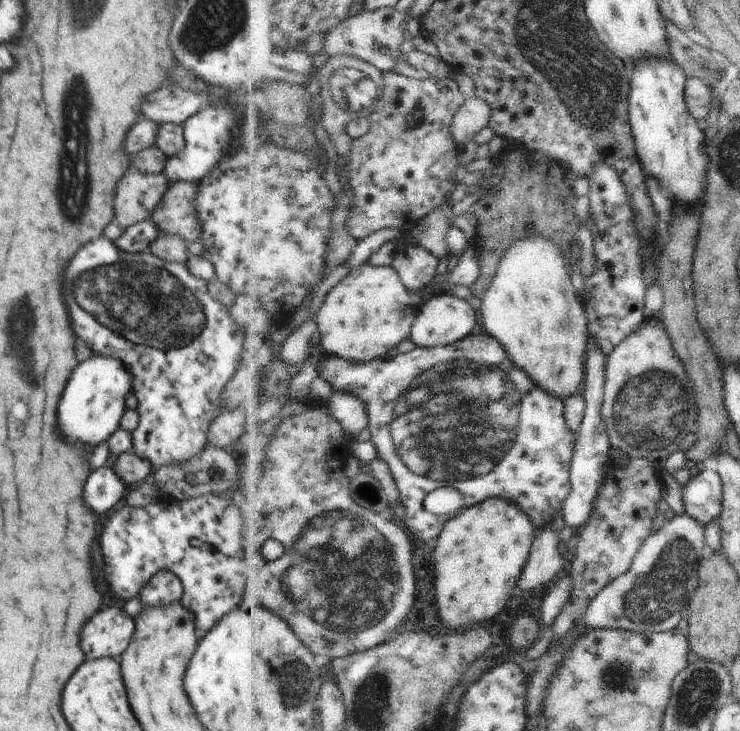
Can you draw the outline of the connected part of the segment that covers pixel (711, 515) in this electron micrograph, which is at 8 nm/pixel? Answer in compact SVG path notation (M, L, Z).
M703 468L692 477L684 489L687 513L700 526L708 526L718 519L722 504L722 481L718 471Z

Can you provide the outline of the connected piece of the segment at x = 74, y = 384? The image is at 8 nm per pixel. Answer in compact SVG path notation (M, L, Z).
M92 356L78 364L66 384L62 402L58 406L58 422L62 434L70 442L84 442L96 446L106 442L120 427L121 418L126 412L126 396L132 391L132 376L126 366L112 356Z

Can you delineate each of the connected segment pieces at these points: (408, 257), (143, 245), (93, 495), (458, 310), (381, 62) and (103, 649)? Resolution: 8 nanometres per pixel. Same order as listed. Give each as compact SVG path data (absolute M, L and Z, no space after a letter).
M420 244L408 246L404 252L397 252L393 265L401 274L410 294L424 292L439 277L440 259Z
M150 218L125 228L114 244L126 254L136 254L148 249L151 242L154 242L160 235L160 228Z
M102 467L94 470L84 486L84 500L92 506L94 512L108 512L116 506L126 492L126 485L113 468Z
M441 290L431 296L421 305L421 313L417 324L414 325L411 340L418 347L438 348L458 344L469 337L478 326L478 314L476 308L453 292Z
M382 8L374 12L365 10L352 18L347 18L338 28L334 29L327 37L322 52L326 52L331 59L335 56L354 56L366 62L371 62L385 72L396 71L402 60L402 48L409 38L404 23L409 22L407 12L400 12L398 8Z
M108 606L86 622L80 634L80 646L86 658L118 659L130 646L135 630L135 621L124 608Z

